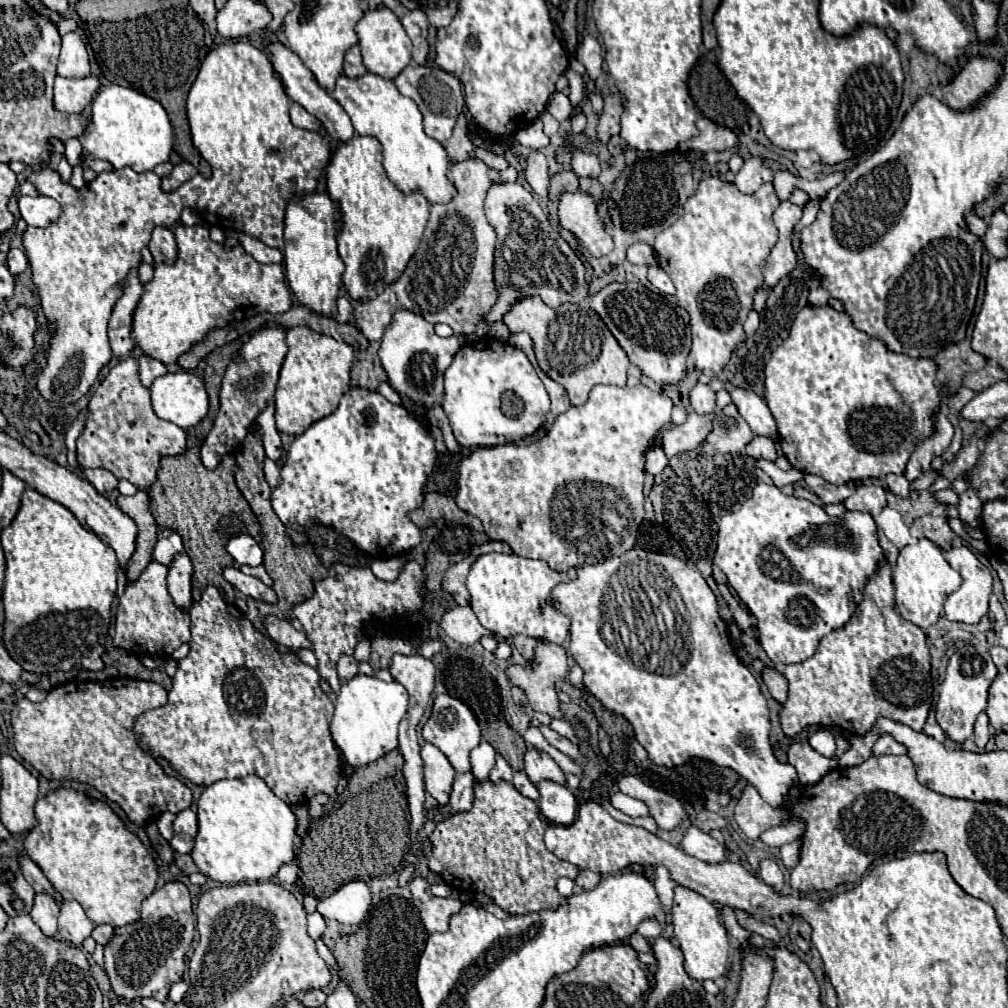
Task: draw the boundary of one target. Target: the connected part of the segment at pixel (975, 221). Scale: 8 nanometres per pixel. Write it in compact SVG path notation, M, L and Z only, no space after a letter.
M972 211L966 213L966 225L968 225L968 229L970 229L976 237L984 237L984 233L986 233L986 223L984 223L978 215L974 215Z

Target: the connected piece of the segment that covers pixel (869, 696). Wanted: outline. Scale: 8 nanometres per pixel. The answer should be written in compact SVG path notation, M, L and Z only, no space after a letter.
M884 557L866 581L852 619L828 633L810 659L784 667L790 691L788 701L782 703L780 725L788 737L798 735L810 725L840 727L848 733L862 735L880 715L922 731L932 703L930 651L924 631L906 623L892 605L894 585L890 563Z

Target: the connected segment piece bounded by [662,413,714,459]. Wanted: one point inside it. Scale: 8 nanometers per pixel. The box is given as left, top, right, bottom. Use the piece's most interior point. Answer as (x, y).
(685, 437)

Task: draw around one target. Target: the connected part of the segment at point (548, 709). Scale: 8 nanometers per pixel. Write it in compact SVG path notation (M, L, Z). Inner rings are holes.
M540 639L530 667L532 671L512 665L506 675L514 685L526 691L528 705L534 711L544 711L552 717L562 717L554 683L556 679L562 679L568 673L566 651L556 643L546 643L544 639Z

